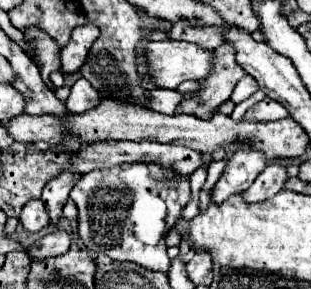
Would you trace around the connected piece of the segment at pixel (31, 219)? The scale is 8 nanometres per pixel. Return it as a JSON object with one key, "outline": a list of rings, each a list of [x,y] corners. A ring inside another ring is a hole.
{"outline":[[[32,199],[30,203],[24,205],[20,221],[28,231],[40,231],[44,225],[50,223],[50,217],[44,203],[40,199]]]}

